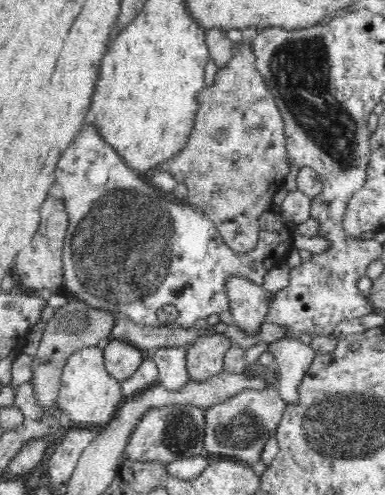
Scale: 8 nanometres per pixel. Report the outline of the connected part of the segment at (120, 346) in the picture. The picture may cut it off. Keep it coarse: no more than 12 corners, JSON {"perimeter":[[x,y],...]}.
{"perimeter":[[109,338],[105,369],[119,383],[137,371],[140,348]]}

